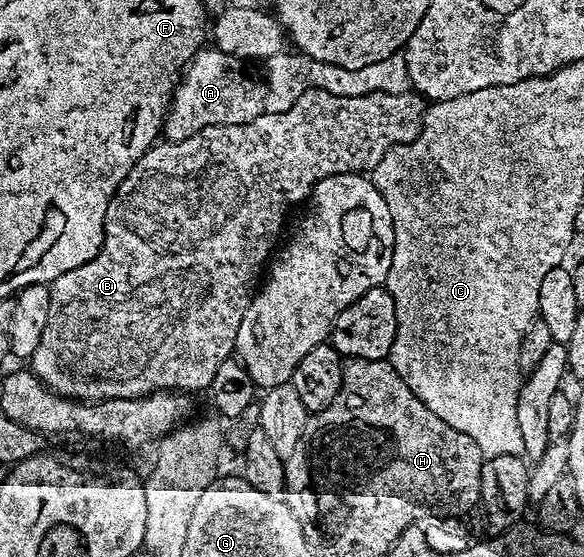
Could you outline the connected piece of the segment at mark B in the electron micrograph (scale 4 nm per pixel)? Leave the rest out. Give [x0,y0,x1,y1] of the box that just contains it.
[30,88,425,403]

